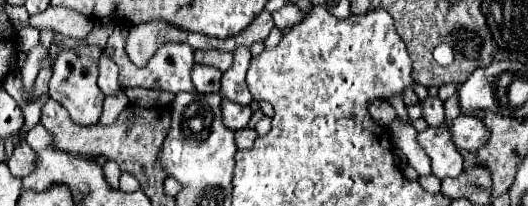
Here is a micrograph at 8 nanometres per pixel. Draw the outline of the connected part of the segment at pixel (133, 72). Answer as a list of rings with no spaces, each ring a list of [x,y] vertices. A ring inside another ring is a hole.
[[[118,25],[112,35],[108,37],[108,43],[106,43],[106,53],[114,59],[114,63],[118,65],[120,69],[120,75],[118,75],[118,81],[120,85],[126,89],[126,87],[146,87],[146,89],[158,89],[158,91],[170,91],[170,93],[178,93],[178,91],[192,91],[192,81],[190,81],[190,71],[194,67],[194,49],[182,41],[168,41],[164,43],[156,53],[154,57],[148,61],[146,67],[136,67],[128,57],[126,57],[126,51],[124,51],[124,41],[126,41],[126,27],[124,25]]]

